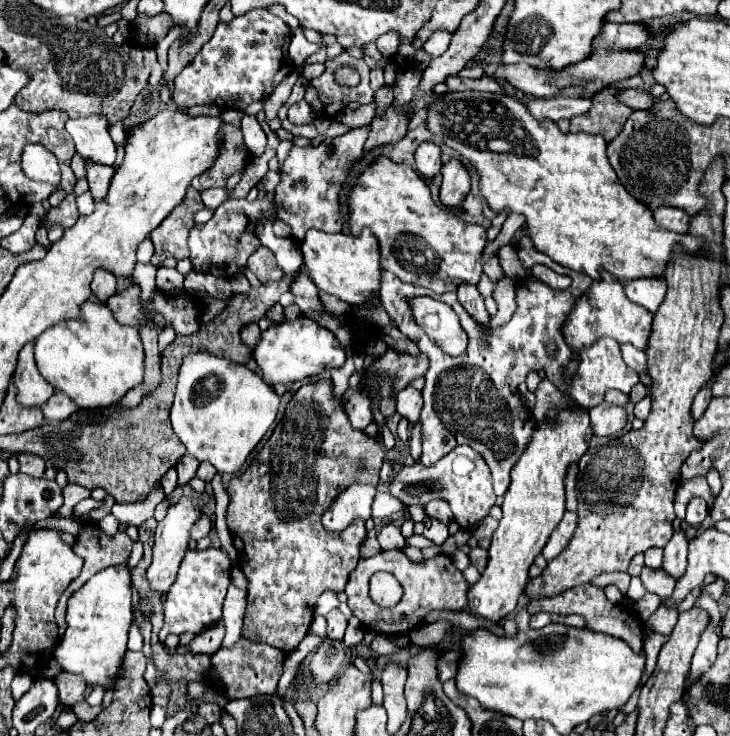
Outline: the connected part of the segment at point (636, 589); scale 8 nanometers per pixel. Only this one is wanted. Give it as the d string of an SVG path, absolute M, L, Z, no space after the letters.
M632 578L632 580L630 580L630 586L628 586L628 592L626 592L626 598L628 598L630 602L638 602L644 594L646 594L646 590L644 590L640 578Z

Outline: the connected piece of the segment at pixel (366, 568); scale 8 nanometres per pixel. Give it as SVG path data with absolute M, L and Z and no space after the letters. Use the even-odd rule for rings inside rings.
M390 550L390 552L380 552L372 558L360 560L354 572L350 574L350 580L344 592L348 596L348 608L366 628L374 630L376 634L394 636L394 634L412 630L432 610L466 610L468 588L470 584L464 580L462 572L454 566L454 562L448 556L438 554L436 558L430 558L422 564L414 564L406 558L402 550ZM374 572L390 572L398 578L404 594L402 594L402 600L396 604L396 608L380 608L368 596L368 580Z

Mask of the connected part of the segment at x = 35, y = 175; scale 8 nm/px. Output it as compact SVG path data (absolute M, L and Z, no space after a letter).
M32 144L32 146L24 148L22 170L32 180L48 182L54 186L58 186L58 182L60 182L58 162L56 162L56 158L52 158L52 154L48 154L48 150L44 150L44 146Z

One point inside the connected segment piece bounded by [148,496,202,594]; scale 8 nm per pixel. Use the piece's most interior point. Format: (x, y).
(172, 537)

